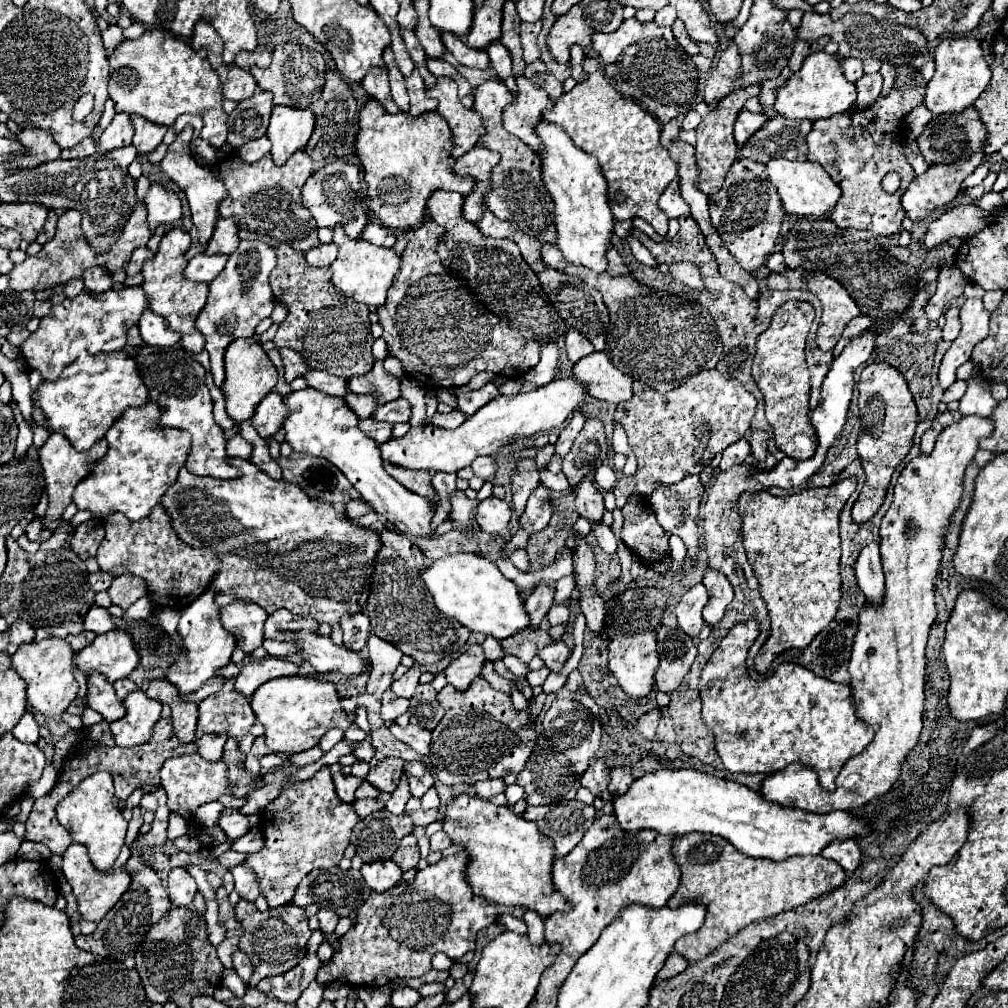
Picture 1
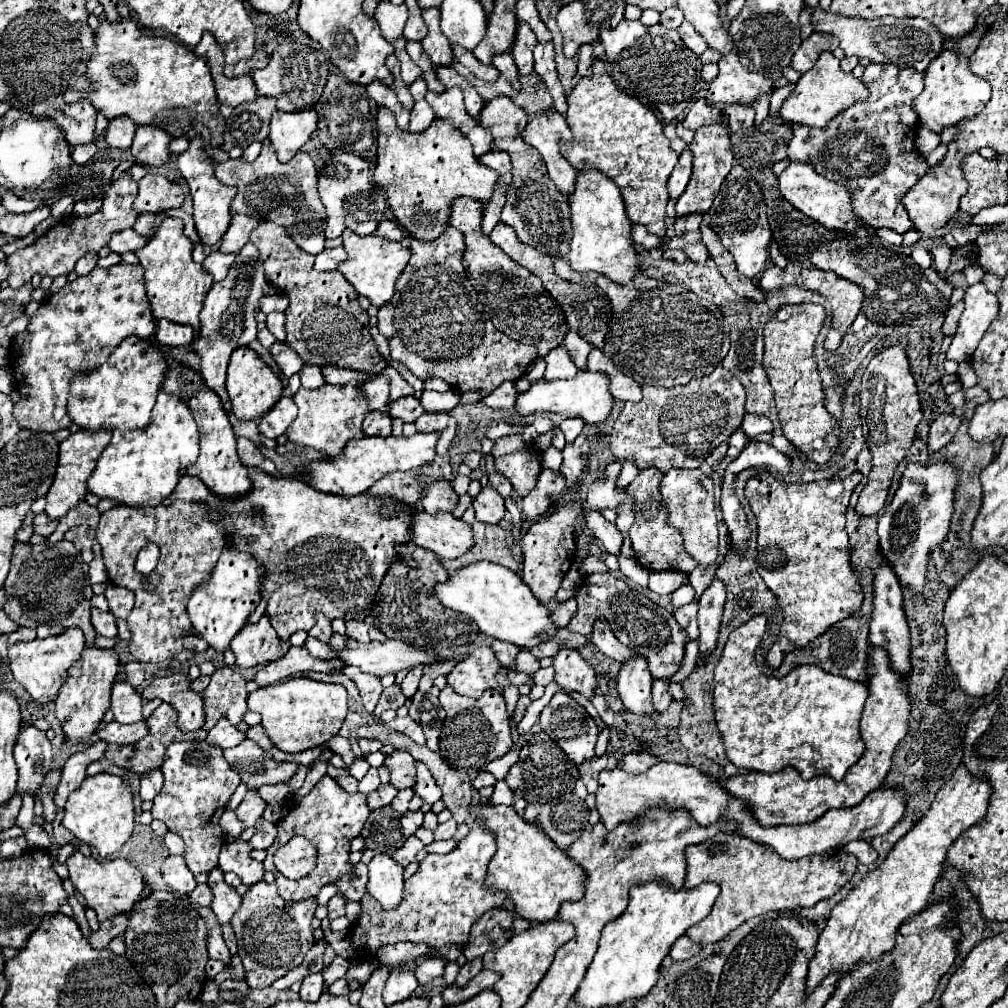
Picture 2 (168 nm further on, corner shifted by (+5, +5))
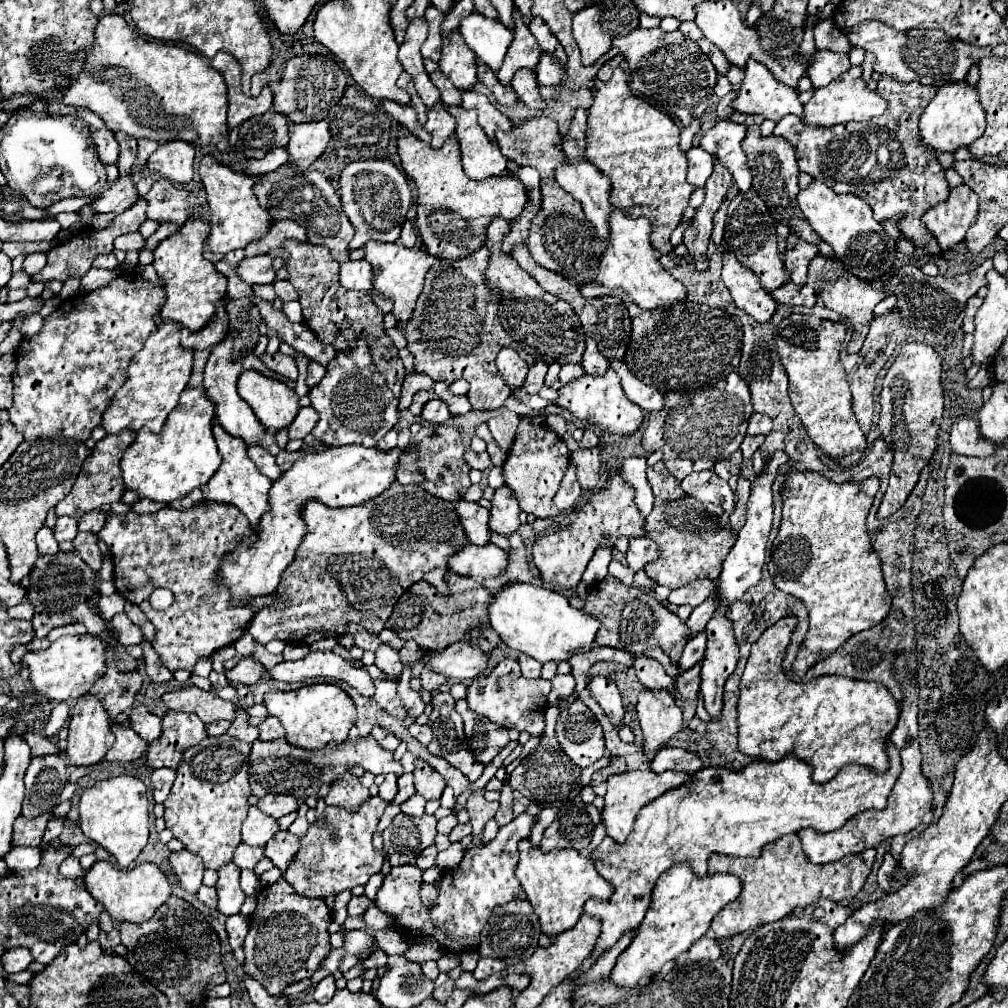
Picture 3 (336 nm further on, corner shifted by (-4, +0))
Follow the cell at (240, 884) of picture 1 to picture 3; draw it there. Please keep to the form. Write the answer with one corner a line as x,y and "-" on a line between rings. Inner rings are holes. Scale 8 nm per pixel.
240,843
234,851
234,865
240,869
254,871
254,867
262,857
264,857
264,847
250,847
246,843

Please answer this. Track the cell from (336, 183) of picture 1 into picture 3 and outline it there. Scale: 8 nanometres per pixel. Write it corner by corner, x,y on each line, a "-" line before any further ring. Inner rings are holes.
368,159
368,161
352,161
344,167
340,175
340,201
346,217
354,227
354,239
350,241
350,249
362,247
366,241
396,241
402,223
406,221
412,189
408,179
400,169
394,167
388,159

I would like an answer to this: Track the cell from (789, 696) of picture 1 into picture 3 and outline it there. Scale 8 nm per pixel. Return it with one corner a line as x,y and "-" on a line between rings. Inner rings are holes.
782,617
778,623
768,627
760,639
752,645
744,675
740,679
740,691
738,691
738,749
744,755
764,759
764,761
780,761
786,755
796,755
800,761
808,763
812,767
812,779
814,783
826,783
830,781
844,765
856,763
872,767
874,771
882,773
888,767
888,755
884,749
886,737
892,733
898,721
898,703
890,695
886,687
872,681
856,681
848,677
836,677
826,675
818,677
814,681
794,683
784,677
780,661
784,647
790,639
790,633
796,627
794,617

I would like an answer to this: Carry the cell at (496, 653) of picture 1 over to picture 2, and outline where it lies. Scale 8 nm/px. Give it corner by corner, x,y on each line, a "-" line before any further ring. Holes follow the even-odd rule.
495,640
491,648
495,650
499,662
501,662
505,668
511,668
511,670
515,668
515,658
517,658
517,654
519,654
519,650
521,650
519,646
513,646
513,644
509,644
509,642

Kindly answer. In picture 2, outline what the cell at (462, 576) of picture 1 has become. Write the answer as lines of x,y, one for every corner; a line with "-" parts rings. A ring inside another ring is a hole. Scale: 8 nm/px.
475,562
459,572
453,572
445,584
435,586
435,596
443,606
471,616
483,634
495,640
511,642
519,648
529,650
549,640
559,630
559,626
551,620
549,608
539,602
535,594
531,594
531,588
523,582
523,578
493,562

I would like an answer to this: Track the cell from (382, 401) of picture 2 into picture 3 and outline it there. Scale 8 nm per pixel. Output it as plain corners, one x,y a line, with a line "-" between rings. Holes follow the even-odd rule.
408,373
406,379
404,379
404,385
402,385
402,395
400,395
400,403
398,403
398,411
404,411
410,407
412,403
412,395
414,391
420,391
420,389
432,389
434,387
434,381
422,373

